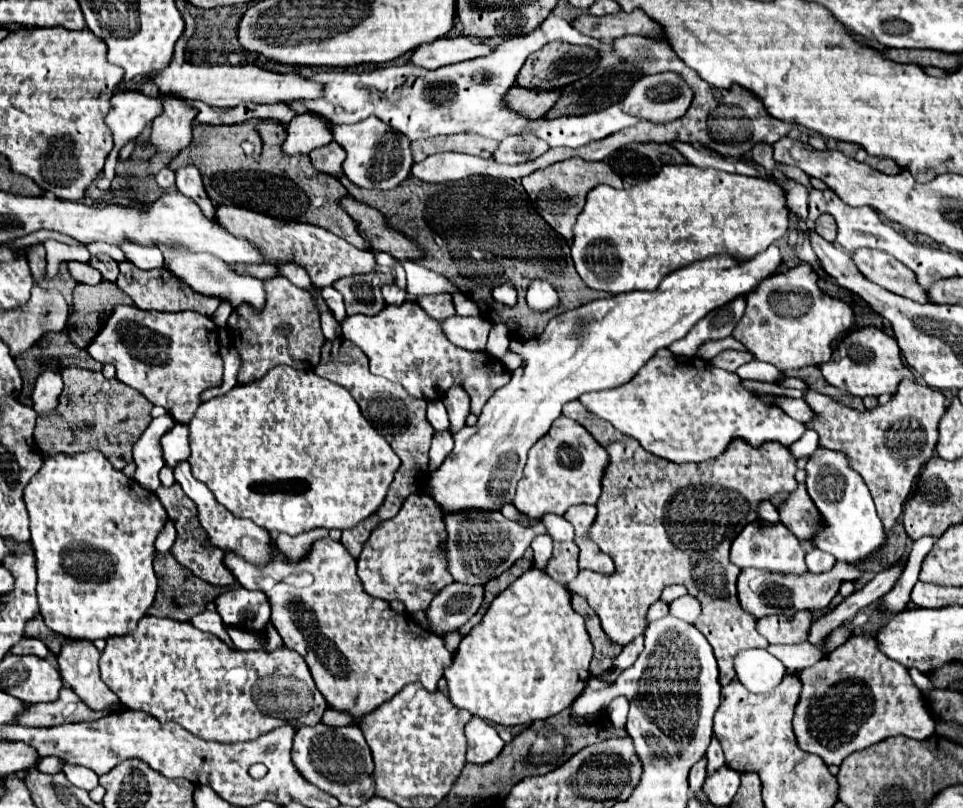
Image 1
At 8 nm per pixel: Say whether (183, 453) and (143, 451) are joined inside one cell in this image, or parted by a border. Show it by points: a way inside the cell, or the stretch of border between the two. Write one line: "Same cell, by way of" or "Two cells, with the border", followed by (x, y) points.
Two cells, with the border (165, 466), (160, 440), (165, 433), (168, 433), (175, 427), (176, 422)

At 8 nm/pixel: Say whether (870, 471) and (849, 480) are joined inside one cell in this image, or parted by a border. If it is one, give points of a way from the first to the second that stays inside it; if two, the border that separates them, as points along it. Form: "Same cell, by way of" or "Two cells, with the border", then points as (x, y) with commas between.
Two cells, with the border (820, 446), (835, 451), (842, 451), (847, 455), (851, 467), (861, 475), (864, 484), (869, 488), (876, 505), (877, 515), (883, 522), (883, 525)

